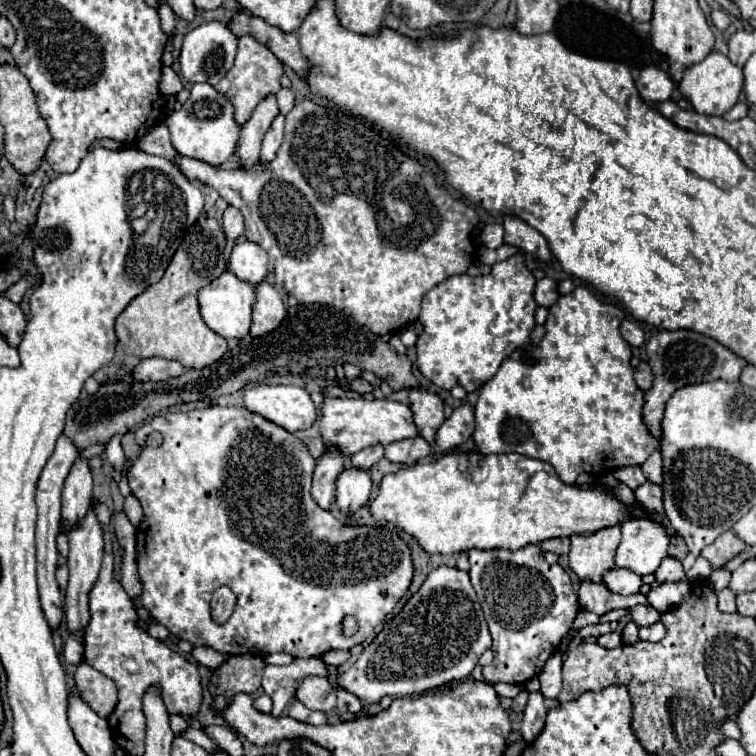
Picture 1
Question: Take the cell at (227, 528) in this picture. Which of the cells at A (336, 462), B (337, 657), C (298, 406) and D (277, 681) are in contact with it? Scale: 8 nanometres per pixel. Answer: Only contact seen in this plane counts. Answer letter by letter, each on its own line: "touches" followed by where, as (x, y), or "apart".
A: touches (310, 490)
B: touches (336, 649)
C: touches (268, 419)
D: touches (307, 658)

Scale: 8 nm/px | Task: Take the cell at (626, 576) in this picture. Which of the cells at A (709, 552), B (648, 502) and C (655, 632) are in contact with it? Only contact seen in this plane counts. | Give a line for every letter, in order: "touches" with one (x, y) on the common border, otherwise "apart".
A: apart
B: apart
C: apart

